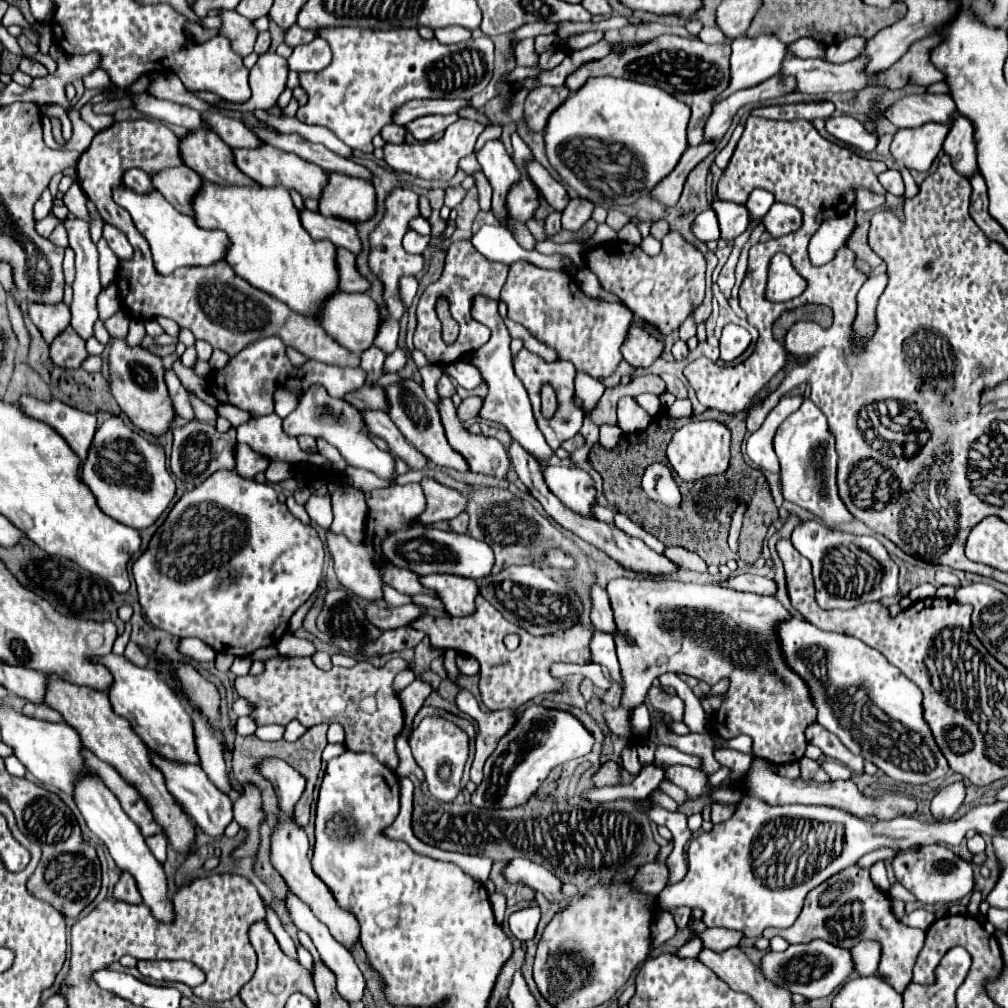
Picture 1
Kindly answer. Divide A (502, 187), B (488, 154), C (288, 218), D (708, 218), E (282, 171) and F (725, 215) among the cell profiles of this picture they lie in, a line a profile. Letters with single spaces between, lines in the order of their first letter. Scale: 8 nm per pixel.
A B
C
D
E
F

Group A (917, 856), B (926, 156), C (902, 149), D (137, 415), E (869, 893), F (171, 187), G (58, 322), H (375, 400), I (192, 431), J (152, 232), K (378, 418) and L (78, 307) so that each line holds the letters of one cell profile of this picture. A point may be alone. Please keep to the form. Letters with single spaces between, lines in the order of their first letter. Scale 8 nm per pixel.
A
B C
D
E
F
G
H
I
J
K
L

